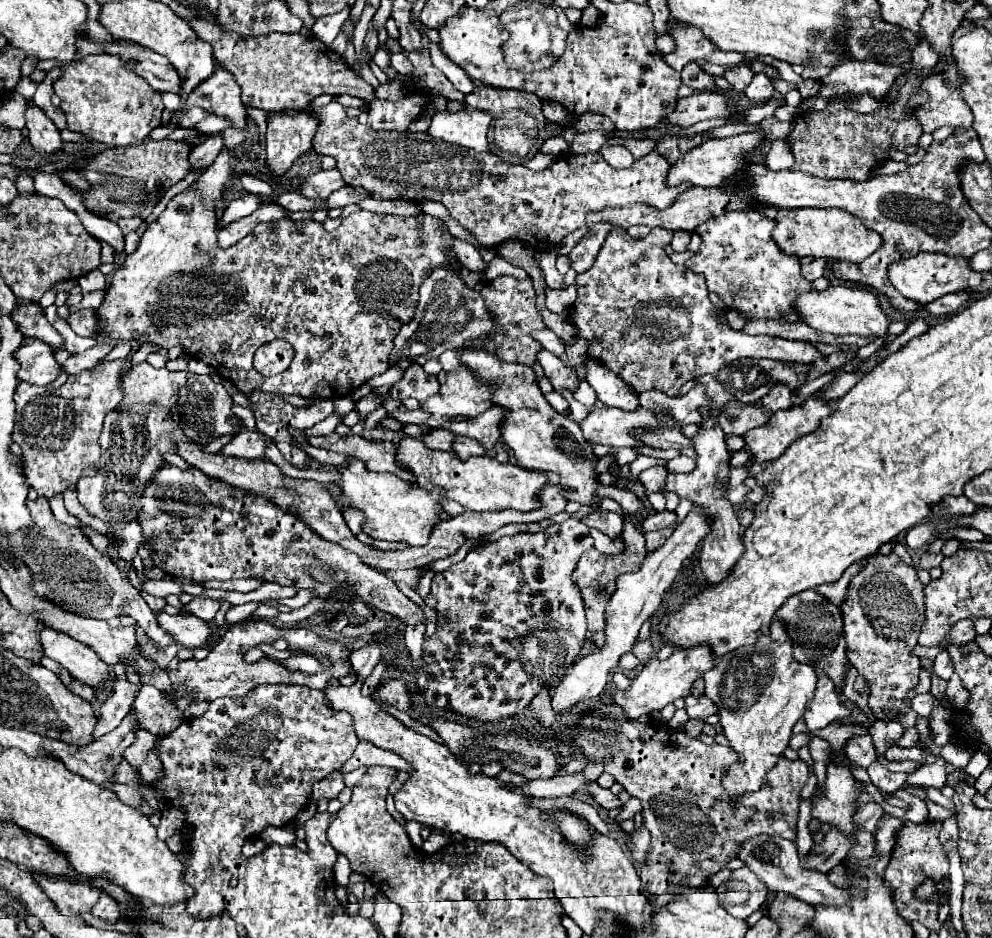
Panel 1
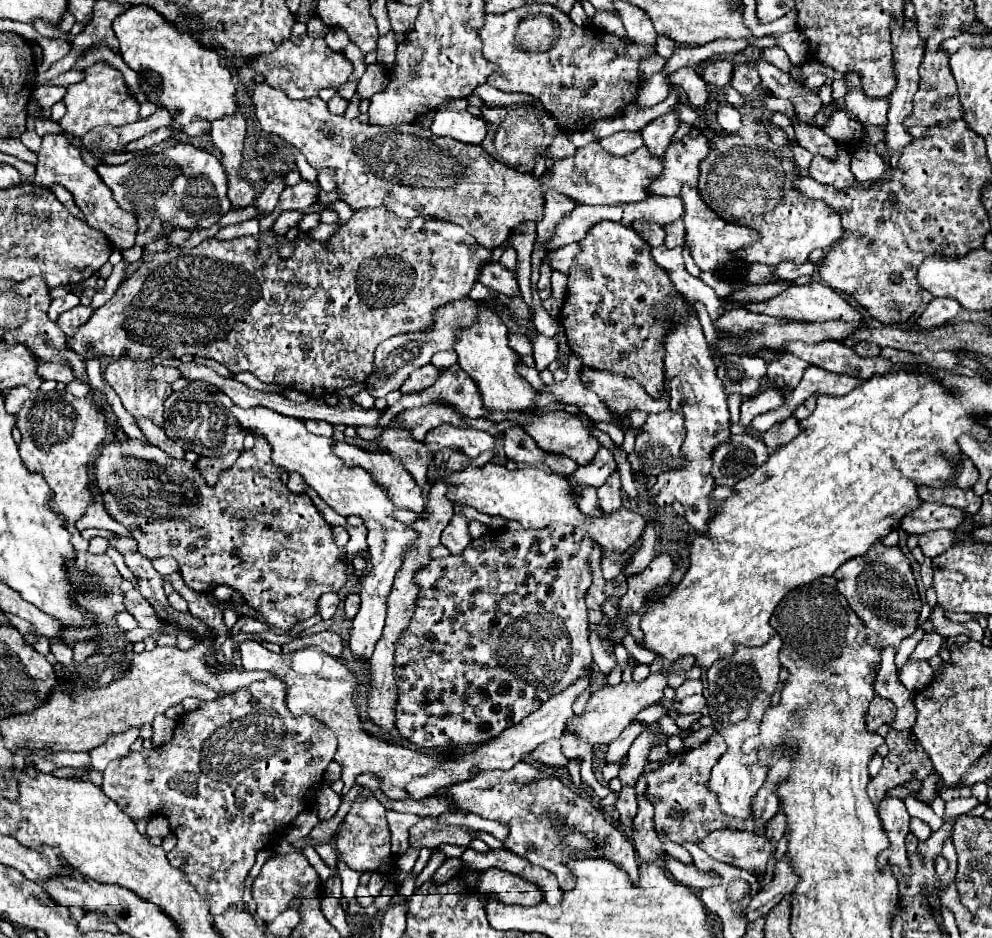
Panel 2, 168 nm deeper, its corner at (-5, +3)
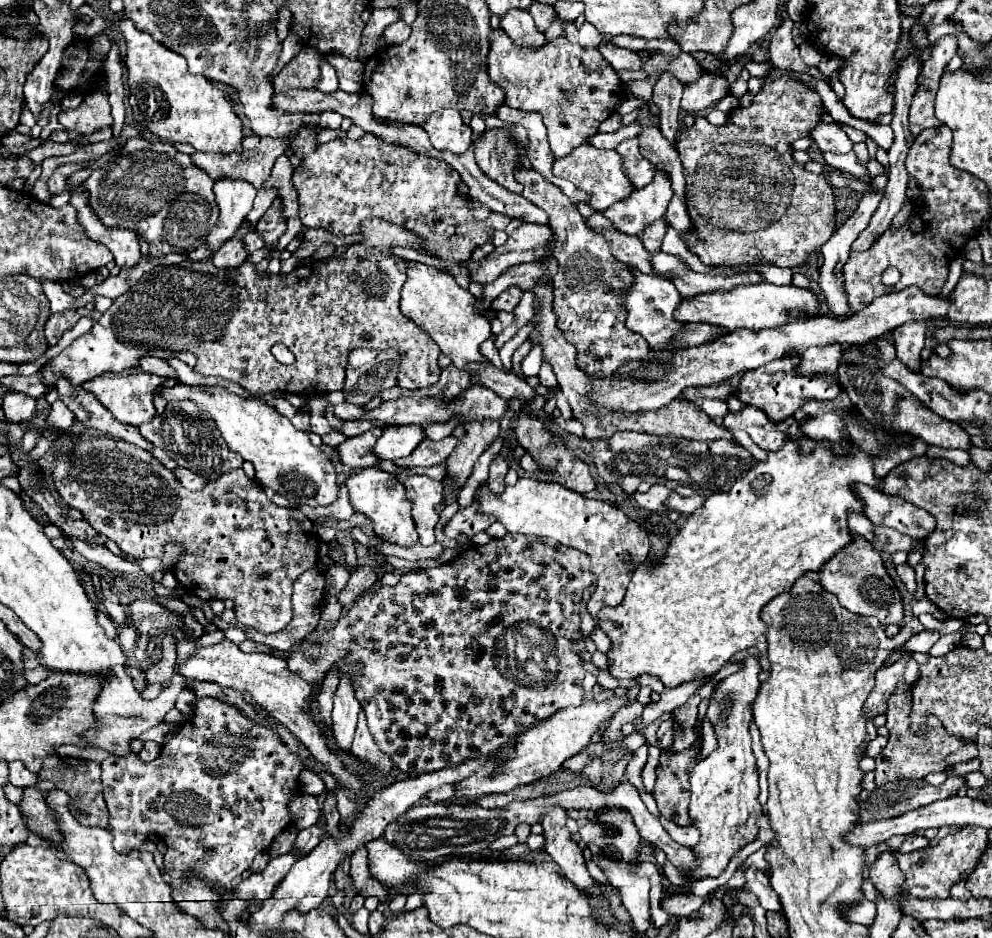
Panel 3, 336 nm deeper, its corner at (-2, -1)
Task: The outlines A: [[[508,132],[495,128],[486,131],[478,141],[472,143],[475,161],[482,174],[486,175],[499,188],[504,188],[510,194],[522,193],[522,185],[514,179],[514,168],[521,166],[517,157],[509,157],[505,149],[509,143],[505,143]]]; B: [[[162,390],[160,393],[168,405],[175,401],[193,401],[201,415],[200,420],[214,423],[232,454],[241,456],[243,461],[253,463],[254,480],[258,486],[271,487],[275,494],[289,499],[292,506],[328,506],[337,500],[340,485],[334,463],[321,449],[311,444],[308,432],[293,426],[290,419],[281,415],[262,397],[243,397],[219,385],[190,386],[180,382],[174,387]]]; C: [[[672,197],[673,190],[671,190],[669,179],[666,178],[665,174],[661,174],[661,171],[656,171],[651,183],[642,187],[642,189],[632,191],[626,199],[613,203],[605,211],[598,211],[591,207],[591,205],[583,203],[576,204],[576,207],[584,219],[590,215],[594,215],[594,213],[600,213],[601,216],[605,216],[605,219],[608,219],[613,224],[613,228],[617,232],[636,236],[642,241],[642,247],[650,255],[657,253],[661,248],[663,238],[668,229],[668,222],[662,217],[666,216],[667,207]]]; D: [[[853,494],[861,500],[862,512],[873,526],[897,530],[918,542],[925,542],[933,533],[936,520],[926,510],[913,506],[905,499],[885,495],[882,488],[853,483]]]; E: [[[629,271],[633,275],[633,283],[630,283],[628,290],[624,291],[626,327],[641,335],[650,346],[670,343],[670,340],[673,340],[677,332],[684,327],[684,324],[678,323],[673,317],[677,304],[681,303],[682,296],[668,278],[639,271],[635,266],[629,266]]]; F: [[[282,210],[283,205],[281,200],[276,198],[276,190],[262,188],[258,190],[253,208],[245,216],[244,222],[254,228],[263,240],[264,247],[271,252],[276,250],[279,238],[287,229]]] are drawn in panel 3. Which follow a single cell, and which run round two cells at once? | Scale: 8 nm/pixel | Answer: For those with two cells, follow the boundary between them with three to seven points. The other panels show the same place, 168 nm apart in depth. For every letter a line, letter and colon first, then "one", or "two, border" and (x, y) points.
A: one
B: one
C: two, border (662, 218), (653, 220), (639, 234), (638, 238)
D: one
E: one
F: two, border (276, 198), (264, 211), (254, 227)

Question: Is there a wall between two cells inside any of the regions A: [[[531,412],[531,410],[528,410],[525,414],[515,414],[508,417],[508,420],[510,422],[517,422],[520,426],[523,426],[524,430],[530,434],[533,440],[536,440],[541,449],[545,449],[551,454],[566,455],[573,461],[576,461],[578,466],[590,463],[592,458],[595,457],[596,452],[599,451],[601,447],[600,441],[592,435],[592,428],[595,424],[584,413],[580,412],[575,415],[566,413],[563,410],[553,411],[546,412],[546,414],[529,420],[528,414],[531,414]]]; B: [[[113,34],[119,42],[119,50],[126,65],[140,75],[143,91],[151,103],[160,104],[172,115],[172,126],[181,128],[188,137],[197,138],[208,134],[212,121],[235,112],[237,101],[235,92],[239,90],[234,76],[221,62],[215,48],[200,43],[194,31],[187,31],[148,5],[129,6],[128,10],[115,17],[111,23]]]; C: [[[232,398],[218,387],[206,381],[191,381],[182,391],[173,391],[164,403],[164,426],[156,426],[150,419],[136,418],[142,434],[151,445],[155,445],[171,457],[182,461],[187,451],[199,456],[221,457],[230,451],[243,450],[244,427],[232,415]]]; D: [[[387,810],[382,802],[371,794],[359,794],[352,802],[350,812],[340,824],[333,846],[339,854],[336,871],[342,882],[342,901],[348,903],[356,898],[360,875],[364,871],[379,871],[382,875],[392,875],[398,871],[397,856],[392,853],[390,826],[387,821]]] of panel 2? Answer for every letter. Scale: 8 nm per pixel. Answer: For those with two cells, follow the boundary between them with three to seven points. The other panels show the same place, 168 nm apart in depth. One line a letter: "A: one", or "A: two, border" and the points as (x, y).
A: one
B: one
C: two, border (163, 427), (163, 431), (186, 451)
D: two, border (339, 858), (351, 868), (361, 872)

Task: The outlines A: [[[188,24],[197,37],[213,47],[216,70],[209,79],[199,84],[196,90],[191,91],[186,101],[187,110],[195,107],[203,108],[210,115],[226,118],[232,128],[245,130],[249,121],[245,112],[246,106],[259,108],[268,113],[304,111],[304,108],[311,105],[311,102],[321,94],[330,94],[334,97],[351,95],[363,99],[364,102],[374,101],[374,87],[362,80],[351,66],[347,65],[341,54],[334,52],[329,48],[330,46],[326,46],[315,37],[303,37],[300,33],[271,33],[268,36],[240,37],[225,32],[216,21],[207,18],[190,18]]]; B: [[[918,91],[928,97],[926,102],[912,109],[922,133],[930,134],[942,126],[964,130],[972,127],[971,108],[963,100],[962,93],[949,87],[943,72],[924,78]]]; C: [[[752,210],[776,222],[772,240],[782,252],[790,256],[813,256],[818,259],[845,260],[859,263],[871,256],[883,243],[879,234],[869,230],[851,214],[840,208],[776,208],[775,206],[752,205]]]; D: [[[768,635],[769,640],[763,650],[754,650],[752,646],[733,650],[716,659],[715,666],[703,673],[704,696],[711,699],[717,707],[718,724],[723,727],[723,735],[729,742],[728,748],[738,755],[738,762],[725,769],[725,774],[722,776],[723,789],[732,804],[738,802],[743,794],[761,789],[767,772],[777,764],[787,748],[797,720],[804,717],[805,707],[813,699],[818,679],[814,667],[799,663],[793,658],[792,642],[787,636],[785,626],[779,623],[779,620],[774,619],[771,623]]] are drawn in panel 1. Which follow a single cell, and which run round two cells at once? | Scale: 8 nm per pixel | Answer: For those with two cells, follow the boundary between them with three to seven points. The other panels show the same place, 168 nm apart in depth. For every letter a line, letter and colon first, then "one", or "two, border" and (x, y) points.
A: two, border (216, 65), (218, 64), (232, 75), (240, 89), (240, 99), (245, 106)
B: one
C: one
D: one

